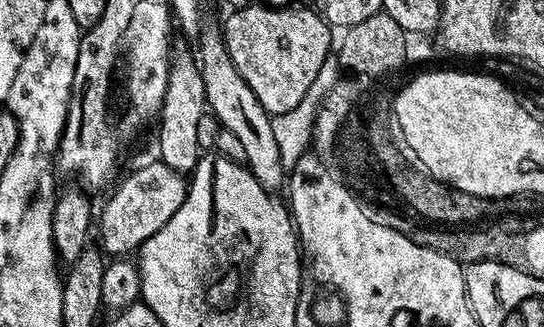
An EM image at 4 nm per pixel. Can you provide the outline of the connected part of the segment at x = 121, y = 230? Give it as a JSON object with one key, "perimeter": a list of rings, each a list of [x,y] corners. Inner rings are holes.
{"perimeter":[[[162,161],[154,162],[137,168],[112,193],[111,200],[103,207],[103,216],[100,219],[98,216],[97,235],[99,231],[103,238],[102,250],[108,256],[127,257],[138,252],[145,240],[153,237],[153,233],[157,233],[157,229],[161,229],[161,225],[165,225],[165,221],[169,221],[185,201],[189,183],[184,172],[169,169],[169,165]]]}

